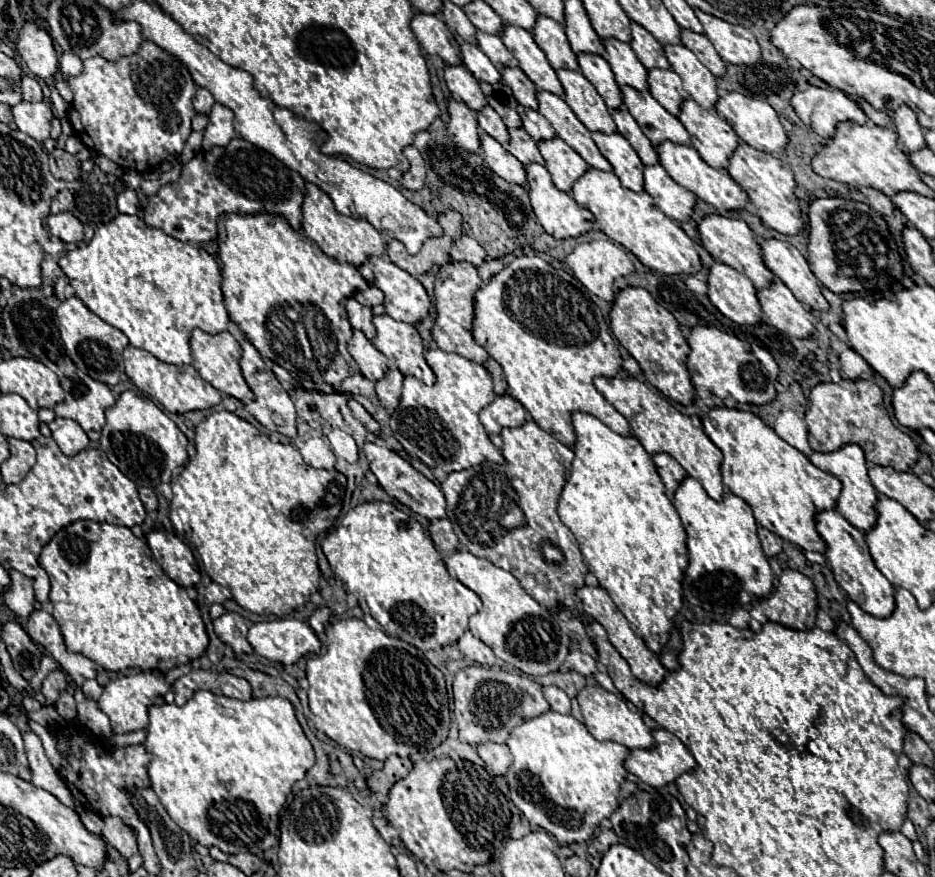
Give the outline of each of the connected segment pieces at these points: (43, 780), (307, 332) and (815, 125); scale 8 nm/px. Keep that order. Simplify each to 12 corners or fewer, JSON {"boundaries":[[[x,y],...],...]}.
{"boundaries":[[[34,731],[24,733],[32,783],[74,807]],[[220,215],[230,319],[264,361],[358,373],[360,271],[280,215]],[[796,82],[792,107],[828,139],[836,125],[864,125],[864,111],[838,89]]]}

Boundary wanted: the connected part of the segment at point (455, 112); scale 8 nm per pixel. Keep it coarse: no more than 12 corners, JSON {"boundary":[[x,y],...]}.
{"boundary":[[450,101],[448,137],[464,151],[478,153],[476,111]]}

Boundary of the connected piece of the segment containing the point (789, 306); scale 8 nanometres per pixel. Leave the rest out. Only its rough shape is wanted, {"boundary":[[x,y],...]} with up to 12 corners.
{"boundary":[[780,279],[758,291],[764,323],[806,339],[812,315]]}

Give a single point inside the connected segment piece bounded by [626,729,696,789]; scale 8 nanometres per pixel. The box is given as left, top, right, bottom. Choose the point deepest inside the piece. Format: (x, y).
(658, 766)

